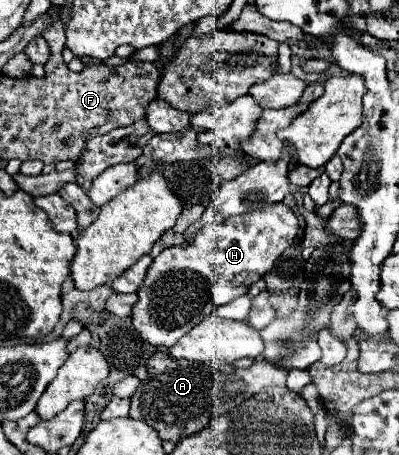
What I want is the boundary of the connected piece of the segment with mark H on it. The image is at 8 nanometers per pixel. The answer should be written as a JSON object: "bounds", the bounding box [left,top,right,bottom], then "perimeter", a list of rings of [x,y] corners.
{"bounds":[132,202,298,346],"perimeter":[[[284,202],[264,206],[262,210],[228,218],[222,224],[210,224],[204,226],[192,244],[186,246],[172,246],[166,248],[160,256],[154,258],[152,266],[148,268],[146,280],[142,288],[138,290],[138,302],[132,310],[132,322],[136,332],[150,342],[152,346],[174,346],[180,336],[184,336],[188,330],[192,330],[196,324],[200,324],[206,316],[210,316],[218,306],[232,302],[234,298],[248,292],[250,284],[260,280],[266,272],[272,270],[274,262],[282,256],[286,248],[294,242],[298,234],[298,218]]]}

